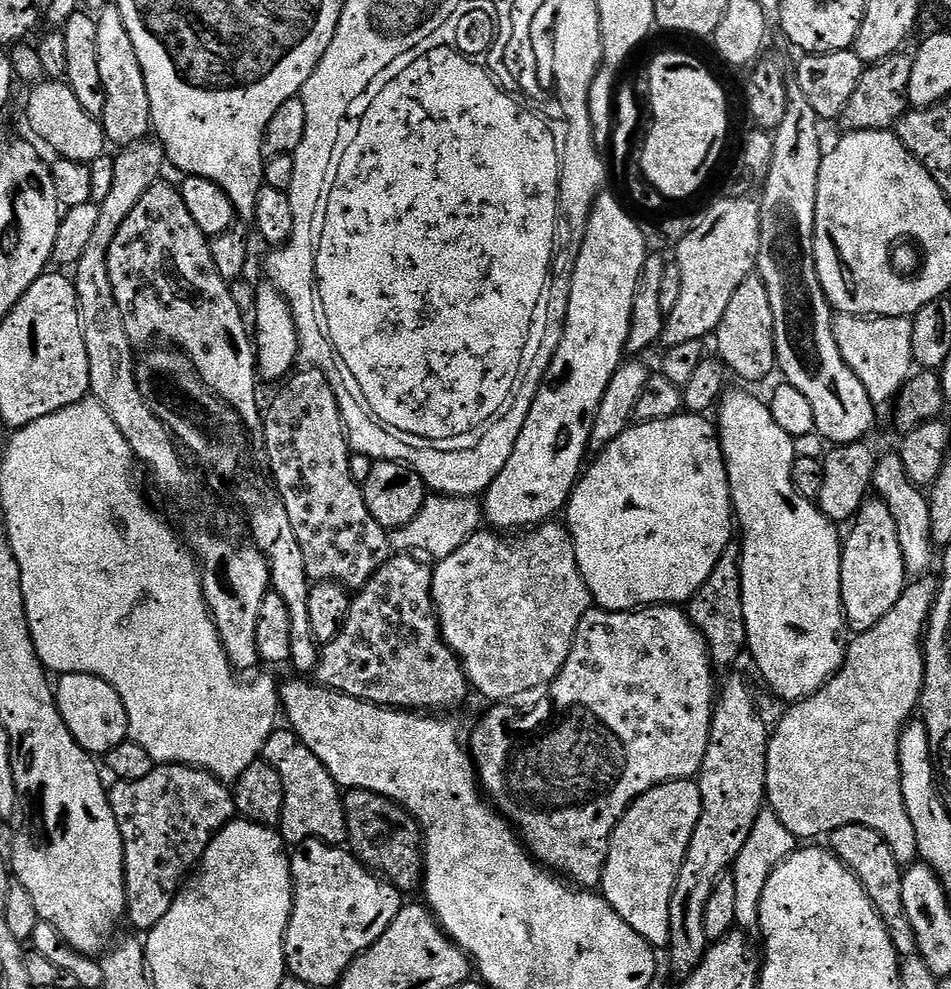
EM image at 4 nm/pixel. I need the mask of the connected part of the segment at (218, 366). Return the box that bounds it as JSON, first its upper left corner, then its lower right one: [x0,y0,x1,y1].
[108,182,262,430]

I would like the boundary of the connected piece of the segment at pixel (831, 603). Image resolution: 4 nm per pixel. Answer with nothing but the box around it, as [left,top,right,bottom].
[718,391,850,702]

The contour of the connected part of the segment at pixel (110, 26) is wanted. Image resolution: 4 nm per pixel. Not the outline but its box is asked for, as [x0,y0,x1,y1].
[98,6,152,146]

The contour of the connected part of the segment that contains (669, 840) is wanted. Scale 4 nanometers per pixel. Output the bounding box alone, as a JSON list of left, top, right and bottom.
[600,779,702,950]

